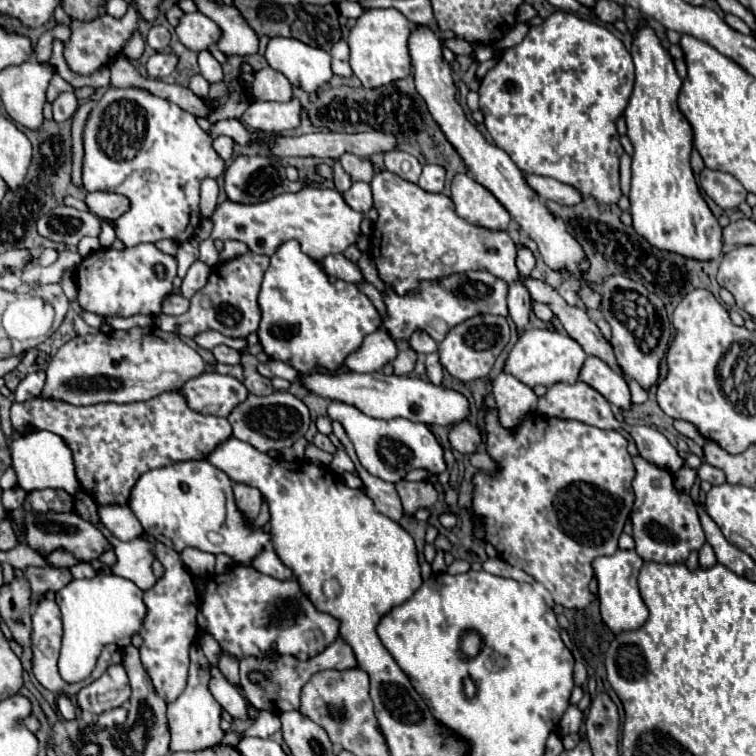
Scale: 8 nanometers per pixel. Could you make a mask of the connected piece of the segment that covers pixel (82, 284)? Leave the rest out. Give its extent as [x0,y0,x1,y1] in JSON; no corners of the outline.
[77,245,177,317]

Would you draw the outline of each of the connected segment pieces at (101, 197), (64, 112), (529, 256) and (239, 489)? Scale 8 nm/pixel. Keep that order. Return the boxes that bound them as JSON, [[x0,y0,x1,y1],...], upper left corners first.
[[85,193,129,223],[53,93,77,119],[517,249,535,275],[233,483,263,519]]

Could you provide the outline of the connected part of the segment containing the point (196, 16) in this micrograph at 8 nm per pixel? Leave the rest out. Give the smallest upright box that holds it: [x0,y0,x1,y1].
[175,11,221,51]

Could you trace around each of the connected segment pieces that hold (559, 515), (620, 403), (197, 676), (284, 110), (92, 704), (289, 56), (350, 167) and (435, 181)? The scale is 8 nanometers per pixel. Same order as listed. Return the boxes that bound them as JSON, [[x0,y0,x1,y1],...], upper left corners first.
[[473,409,635,609],[579,357,631,411],[167,647,223,751],[241,98,301,133],[77,665,131,715],[265,37,333,93],[339,153,375,183],[419,165,445,193]]

